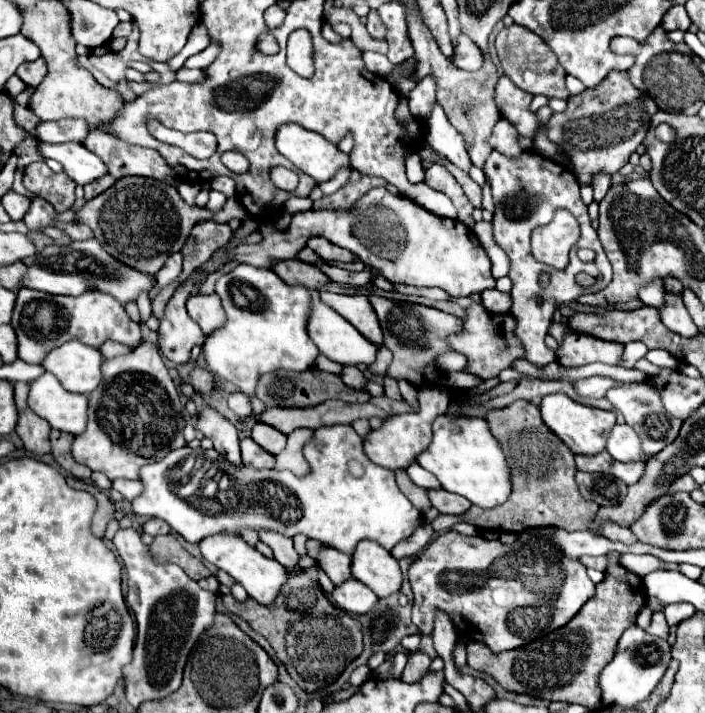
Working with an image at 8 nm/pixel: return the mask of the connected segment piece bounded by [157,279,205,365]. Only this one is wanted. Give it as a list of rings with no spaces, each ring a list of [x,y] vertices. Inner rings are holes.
[[[189,279],[175,291],[175,295],[169,299],[165,307],[165,315],[161,317],[159,329],[157,329],[161,355],[177,365],[187,363],[191,349],[195,345],[201,347],[205,341],[201,327],[189,317],[185,309],[185,301],[193,293],[193,287],[195,287],[195,281]]]

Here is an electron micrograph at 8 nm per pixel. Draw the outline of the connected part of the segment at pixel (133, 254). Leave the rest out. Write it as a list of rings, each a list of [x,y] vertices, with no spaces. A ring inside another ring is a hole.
[[[149,177],[117,179],[113,187],[91,201],[85,201],[85,205],[75,213],[75,221],[91,227],[95,239],[111,257],[147,275],[155,275],[163,267],[165,259],[183,247],[189,231],[199,221],[208,219],[228,223],[233,218],[243,221],[245,217],[247,213],[236,197],[230,198],[230,203],[224,205],[219,213],[213,213],[207,207],[187,205],[177,187]]]

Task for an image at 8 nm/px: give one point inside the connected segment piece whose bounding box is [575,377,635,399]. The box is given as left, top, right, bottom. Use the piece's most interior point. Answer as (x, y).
(595, 387)

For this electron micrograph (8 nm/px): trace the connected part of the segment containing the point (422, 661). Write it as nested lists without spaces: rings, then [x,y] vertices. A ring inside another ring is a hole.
[[[415,651],[409,655],[409,661],[407,661],[407,667],[403,671],[403,681],[405,683],[413,683],[413,681],[419,681],[425,671],[429,671],[429,655],[423,653],[423,651]]]

